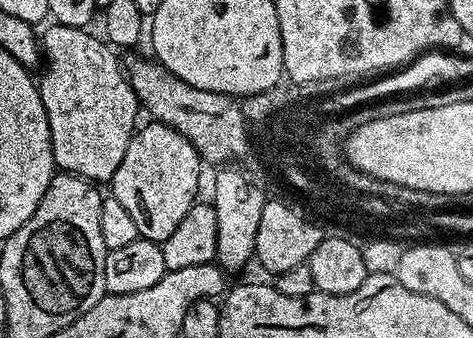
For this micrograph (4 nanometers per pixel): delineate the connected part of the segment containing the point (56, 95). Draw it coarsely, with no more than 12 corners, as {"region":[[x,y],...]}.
{"region":[[40,35],[58,171],[112,183],[139,103],[108,41]]}

